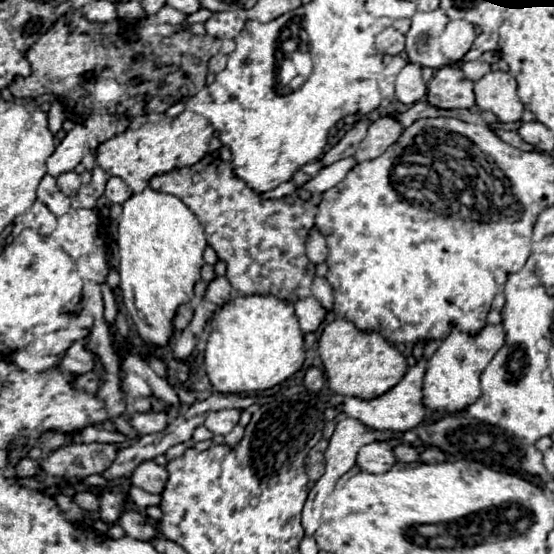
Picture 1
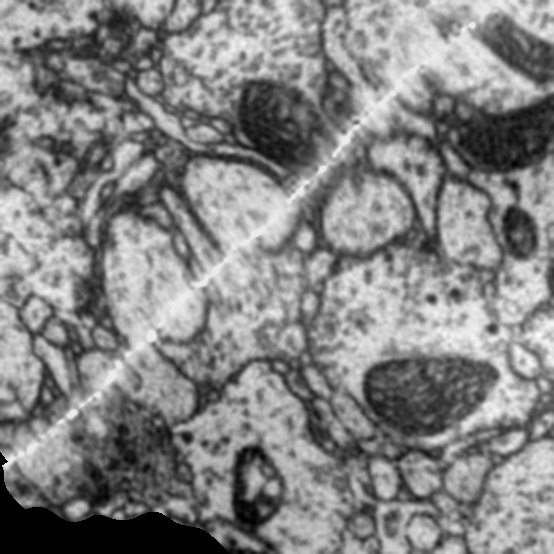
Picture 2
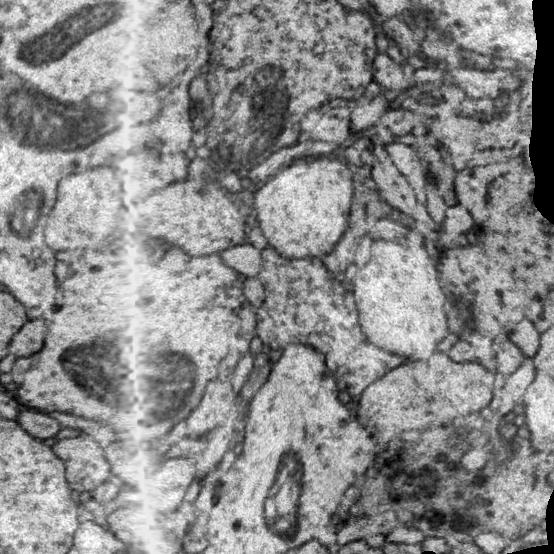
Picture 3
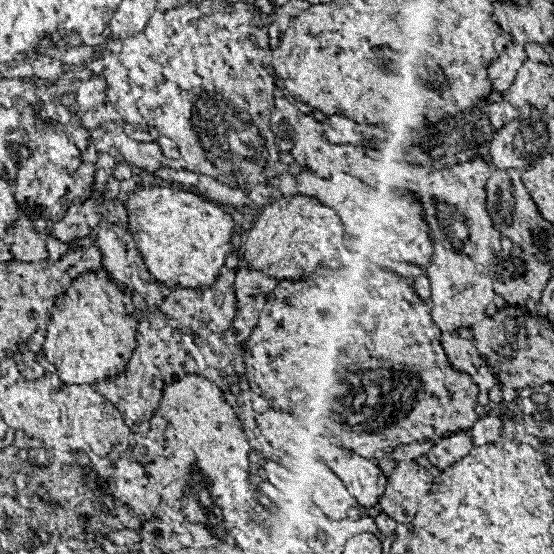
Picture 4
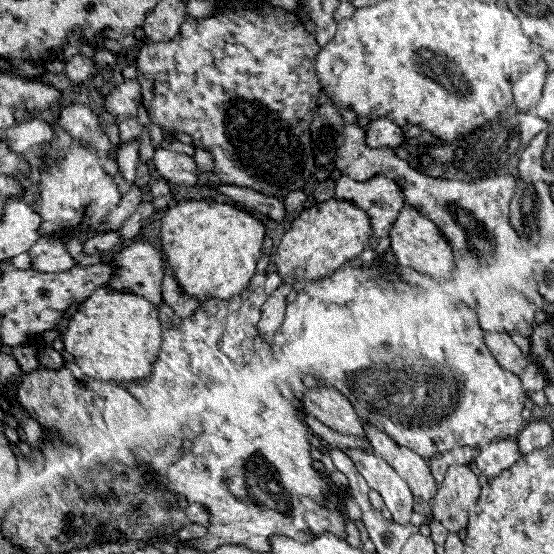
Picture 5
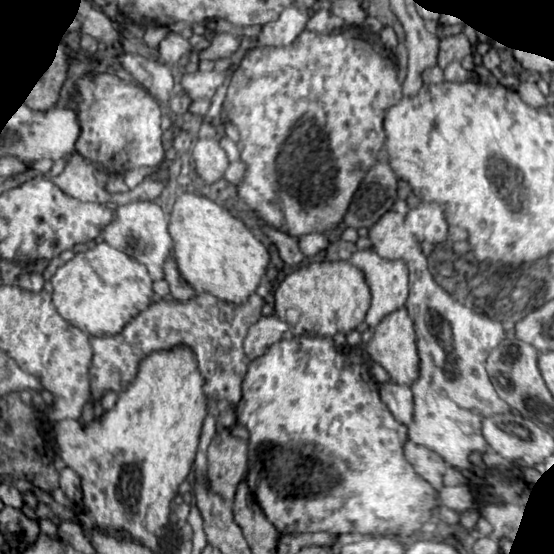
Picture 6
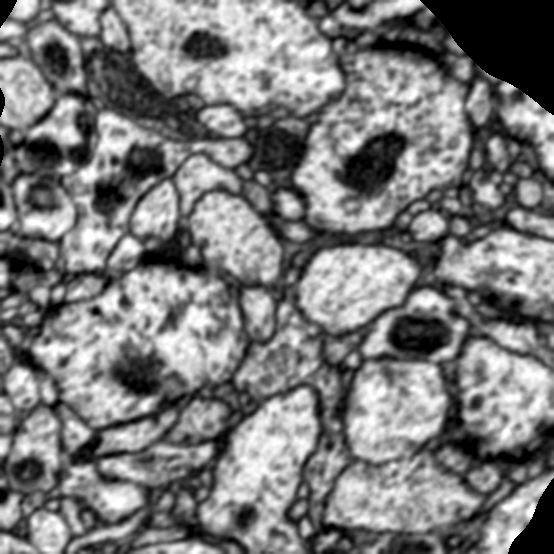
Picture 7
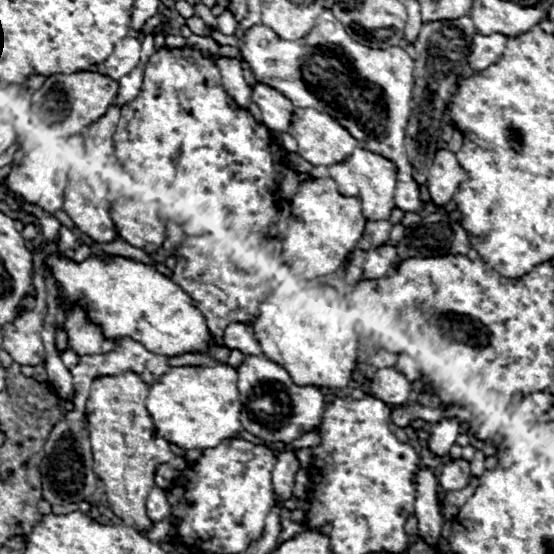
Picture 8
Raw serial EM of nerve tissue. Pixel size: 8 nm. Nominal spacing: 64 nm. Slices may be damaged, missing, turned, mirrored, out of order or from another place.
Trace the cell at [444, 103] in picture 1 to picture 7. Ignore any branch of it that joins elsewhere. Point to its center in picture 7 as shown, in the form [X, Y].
[137, 435]

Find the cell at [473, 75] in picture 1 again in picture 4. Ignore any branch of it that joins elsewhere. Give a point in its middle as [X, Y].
[385, 526]

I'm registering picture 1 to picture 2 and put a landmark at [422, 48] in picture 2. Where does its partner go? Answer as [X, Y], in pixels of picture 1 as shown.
[386, 511]

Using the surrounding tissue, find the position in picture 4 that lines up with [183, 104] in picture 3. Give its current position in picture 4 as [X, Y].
[298, 124]

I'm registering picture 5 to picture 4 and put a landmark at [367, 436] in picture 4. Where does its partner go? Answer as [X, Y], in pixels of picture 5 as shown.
[421, 436]

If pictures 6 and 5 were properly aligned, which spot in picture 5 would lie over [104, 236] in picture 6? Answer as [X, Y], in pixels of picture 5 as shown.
[95, 290]

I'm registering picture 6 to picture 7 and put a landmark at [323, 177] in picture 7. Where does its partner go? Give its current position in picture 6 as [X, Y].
[322, 197]

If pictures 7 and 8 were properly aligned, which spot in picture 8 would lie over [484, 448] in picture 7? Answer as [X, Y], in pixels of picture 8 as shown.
[180, 496]

